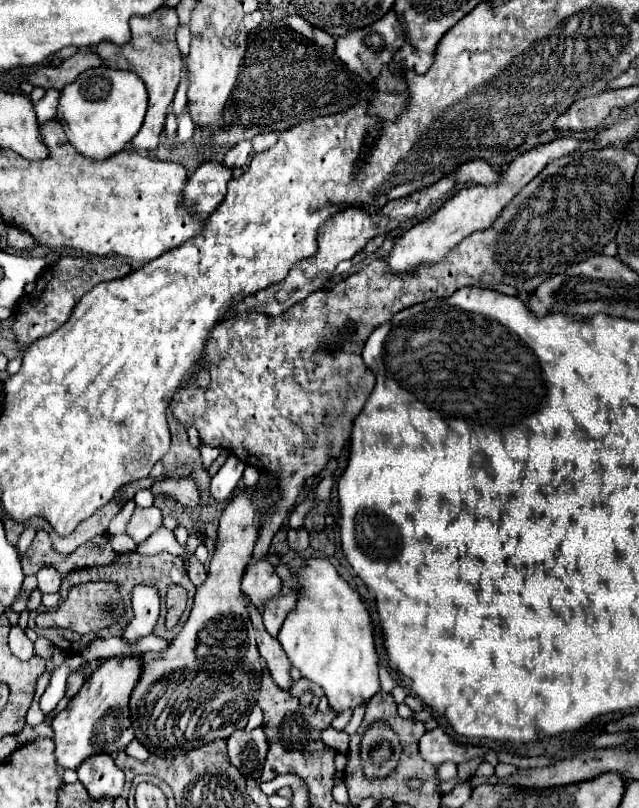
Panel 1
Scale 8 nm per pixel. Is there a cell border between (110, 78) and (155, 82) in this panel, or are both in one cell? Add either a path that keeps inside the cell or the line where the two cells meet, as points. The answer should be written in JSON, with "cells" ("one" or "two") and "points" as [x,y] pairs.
{"cells":"two","points":[[103,66],[117,70],[133,71],[133,74],[138,75],[146,86],[149,99],[146,116],[142,128],[132,139],[131,143]]}

